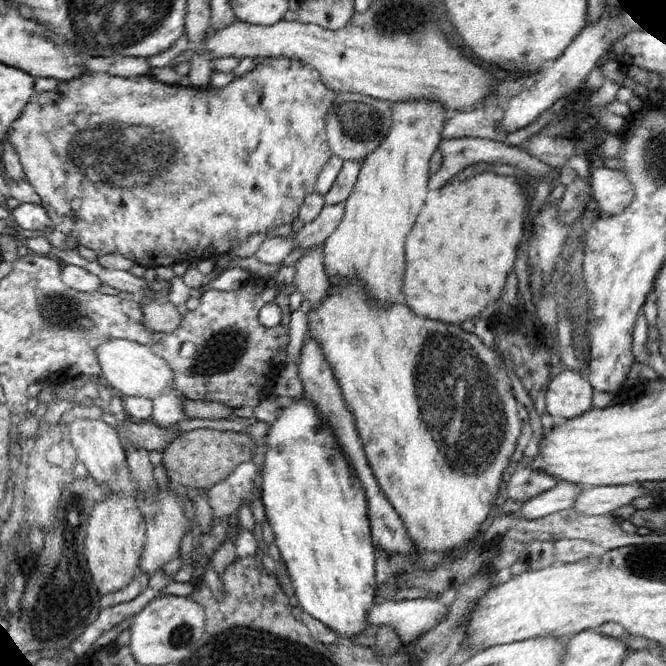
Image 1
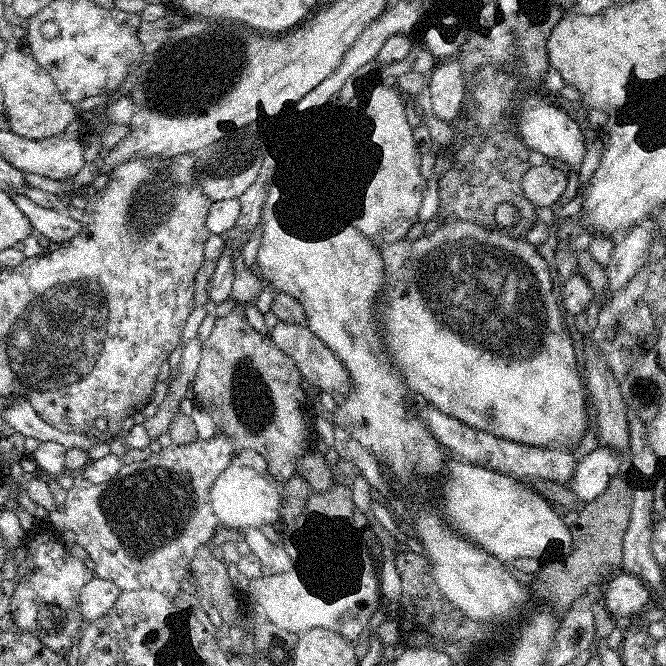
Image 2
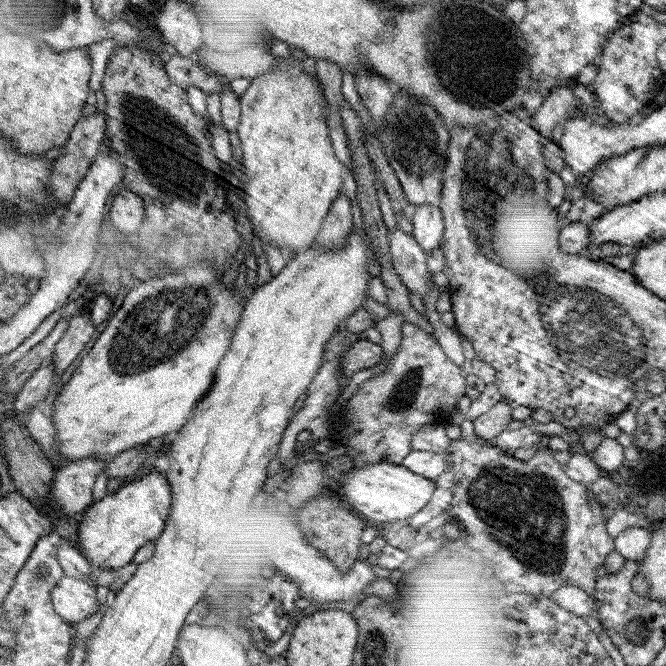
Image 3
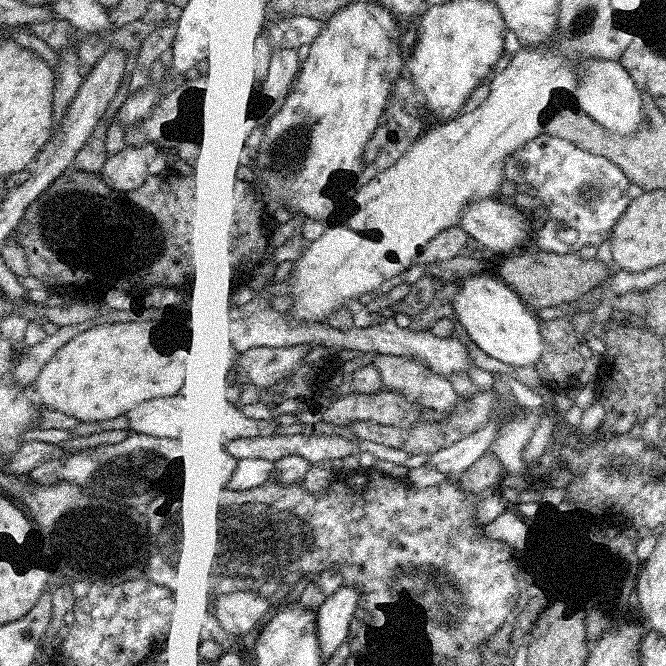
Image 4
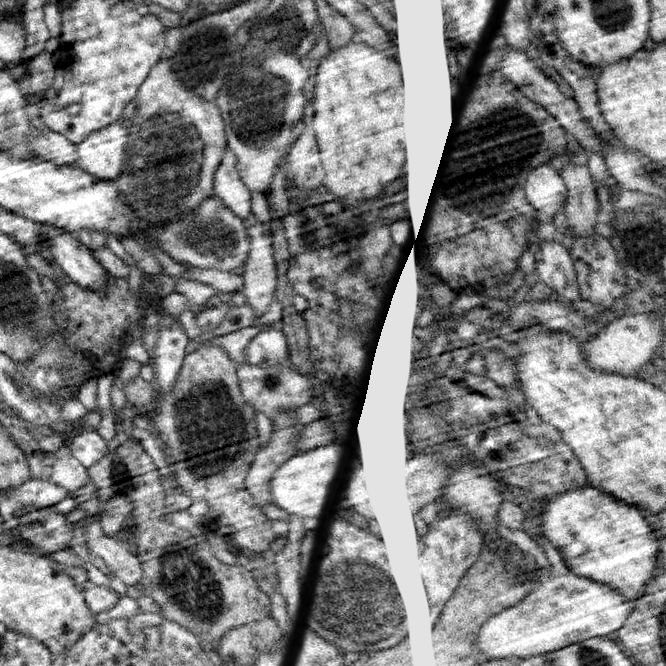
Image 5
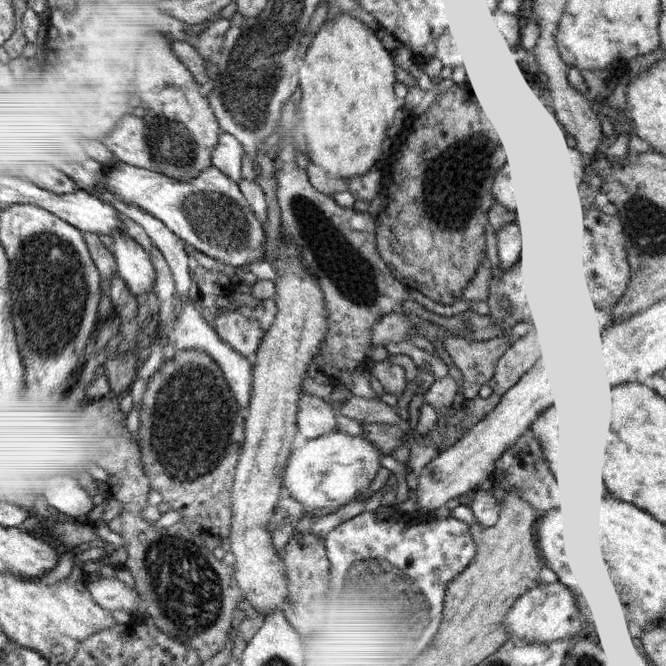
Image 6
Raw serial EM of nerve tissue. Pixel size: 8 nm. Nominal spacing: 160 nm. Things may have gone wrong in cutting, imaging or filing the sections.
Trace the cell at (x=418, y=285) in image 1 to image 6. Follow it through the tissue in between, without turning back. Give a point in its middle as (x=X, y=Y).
(x=349, y=105)

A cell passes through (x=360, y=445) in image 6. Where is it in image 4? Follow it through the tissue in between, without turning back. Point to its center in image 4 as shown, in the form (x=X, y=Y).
(x=493, y=315)

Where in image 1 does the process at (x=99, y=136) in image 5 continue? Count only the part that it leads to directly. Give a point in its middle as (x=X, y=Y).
(x=260, y=0)

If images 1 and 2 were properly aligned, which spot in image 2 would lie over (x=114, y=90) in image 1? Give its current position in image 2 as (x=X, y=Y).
(x=10, y=284)

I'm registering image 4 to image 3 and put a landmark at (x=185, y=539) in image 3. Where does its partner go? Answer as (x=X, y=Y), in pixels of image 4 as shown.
(x=492, y=135)

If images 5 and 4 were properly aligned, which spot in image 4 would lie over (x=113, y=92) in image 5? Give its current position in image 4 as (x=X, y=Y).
(x=154, y=608)

